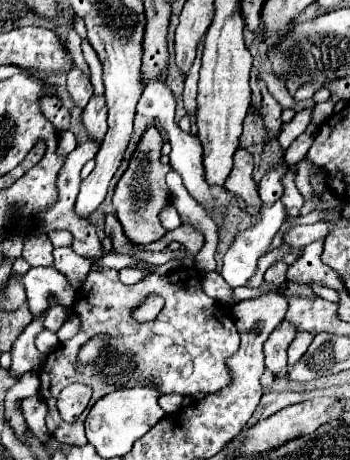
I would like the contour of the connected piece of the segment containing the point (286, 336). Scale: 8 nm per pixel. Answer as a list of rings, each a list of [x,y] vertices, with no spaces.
[[[286,320],[274,328],[274,332],[270,334],[270,338],[264,344],[264,364],[266,370],[270,370],[274,376],[284,378],[286,376],[286,350],[290,346],[290,342],[294,340],[296,332],[294,328],[290,328],[290,324],[286,324]]]

